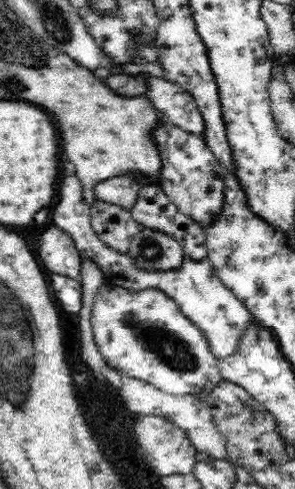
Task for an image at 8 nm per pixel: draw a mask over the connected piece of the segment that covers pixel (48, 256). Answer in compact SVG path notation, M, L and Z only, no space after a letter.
M50 226L37 249L38 259L45 265L46 271L79 279L82 269L82 256L73 242L73 238L63 229Z

